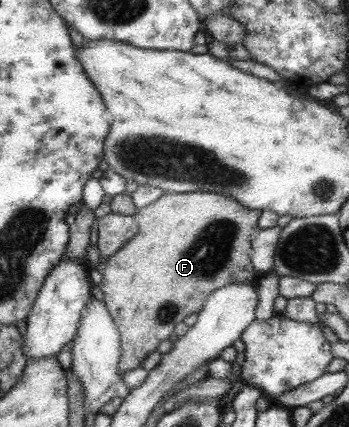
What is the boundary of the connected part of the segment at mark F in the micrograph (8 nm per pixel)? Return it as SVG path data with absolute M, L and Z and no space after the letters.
M167 192L162 194L155 202L146 207L141 207L141 209L137 209L135 217L138 227L137 235L121 251L118 251L115 255L107 258L103 265L103 285L101 286L104 301L122 335L122 358L120 361L120 374L122 376L129 370L134 370L141 366L145 356L149 352L155 350L155 347L160 341L167 339L175 325L181 322L183 317L187 317L187 315L191 315L191 313L199 312L200 309L204 307L204 301L213 291L219 290L226 285L256 283L258 280L258 278L255 277L255 274L253 274L253 267L251 266L251 261L248 255L251 249L250 241L252 240L253 234L257 230L257 224L259 223L260 211L249 210L241 206L235 199L227 197L227 195L221 195L221 193Z

